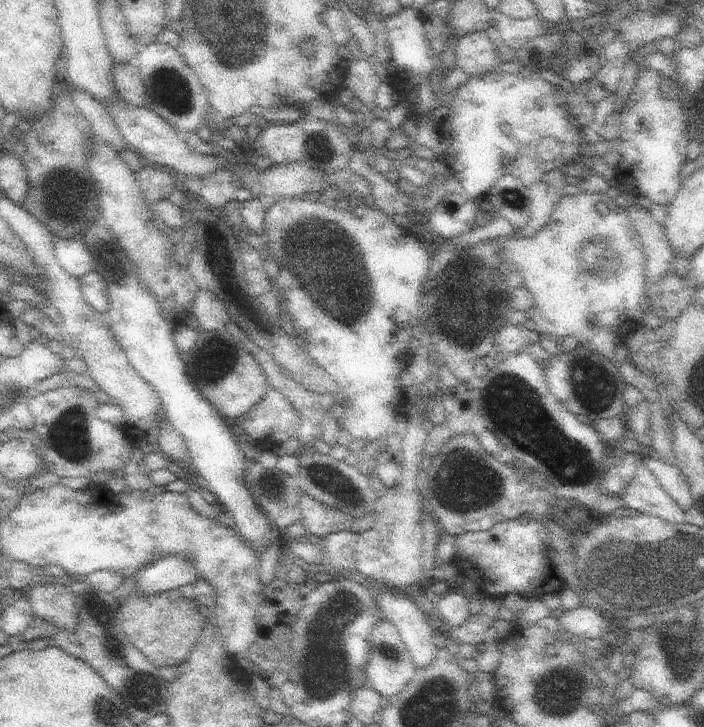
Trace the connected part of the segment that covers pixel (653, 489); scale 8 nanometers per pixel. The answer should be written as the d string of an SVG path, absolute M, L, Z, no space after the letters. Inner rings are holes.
M639 460L635 480L627 486L623 500L625 500L625 506L637 510L637 514L657 516L679 526L687 522L685 512L677 508L677 504L663 490L663 486L657 482L653 472L649 472L645 460Z

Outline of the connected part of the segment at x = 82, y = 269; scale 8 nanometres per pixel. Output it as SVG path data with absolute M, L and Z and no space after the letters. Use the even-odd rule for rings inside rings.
M53 238L53 252L59 260L59 264L73 276L83 278L85 274L95 270L97 260L91 256L85 242L79 240L55 240Z

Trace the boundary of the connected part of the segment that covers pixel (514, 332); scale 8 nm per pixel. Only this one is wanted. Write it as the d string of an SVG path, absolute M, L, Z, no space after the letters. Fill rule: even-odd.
M505 322L501 332L495 336L493 352L501 352L503 356L515 356L535 342L539 342L539 332L527 330L525 326L513 326Z

